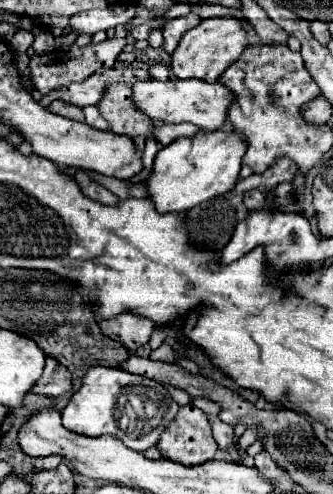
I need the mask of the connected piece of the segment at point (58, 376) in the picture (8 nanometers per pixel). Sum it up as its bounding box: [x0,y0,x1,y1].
[35,356,73,396]

